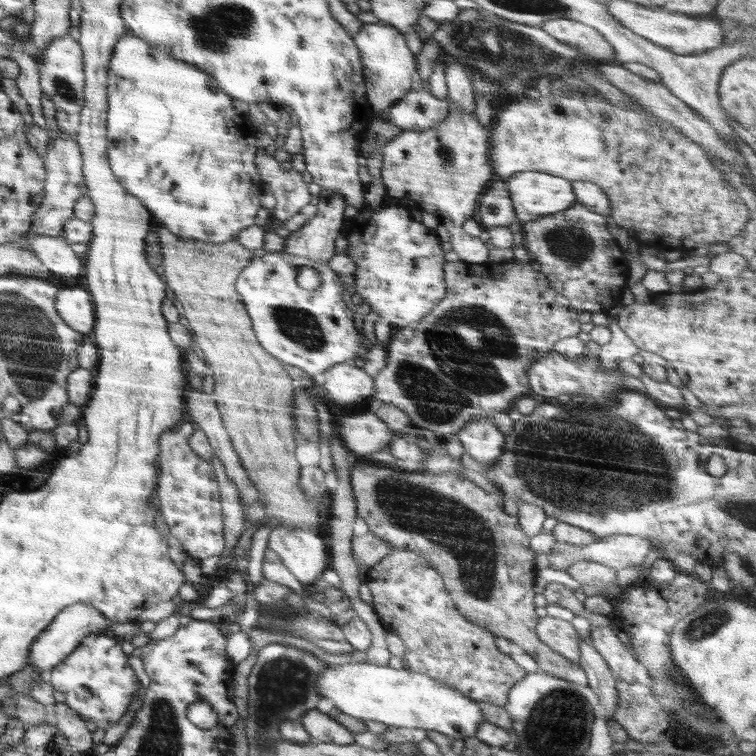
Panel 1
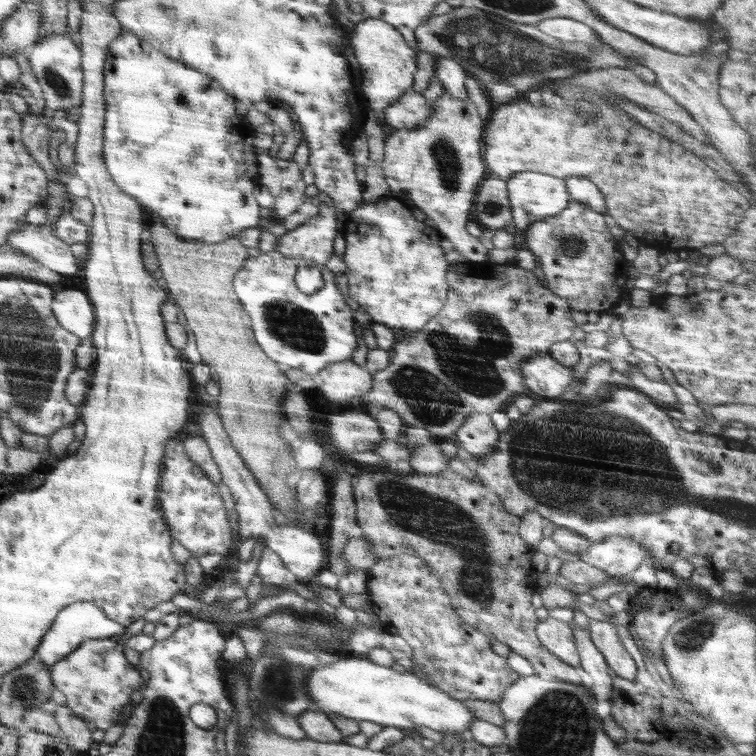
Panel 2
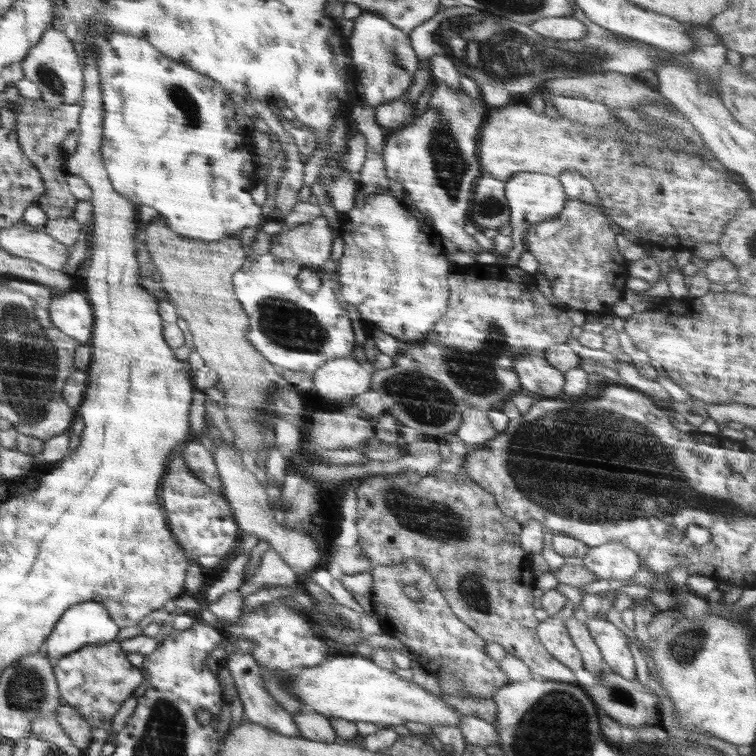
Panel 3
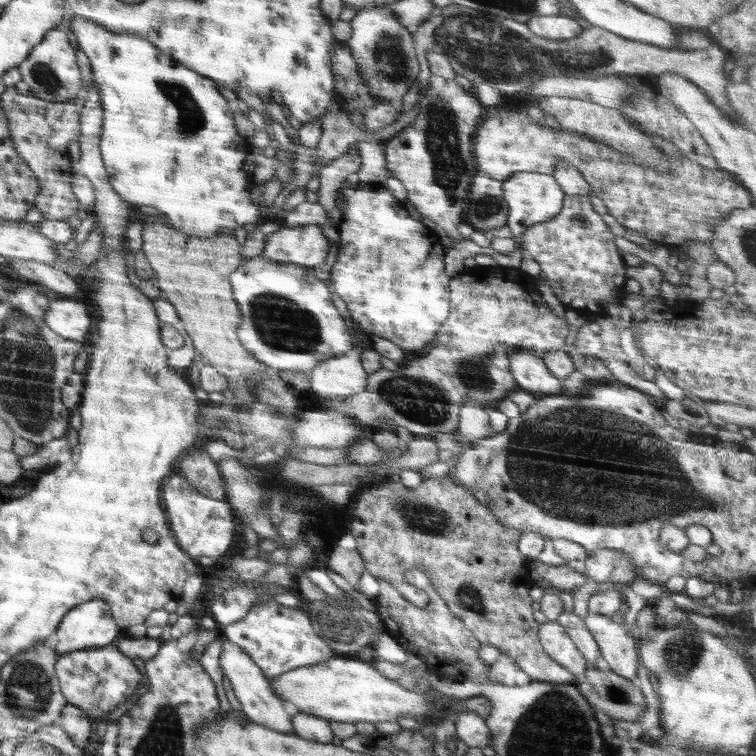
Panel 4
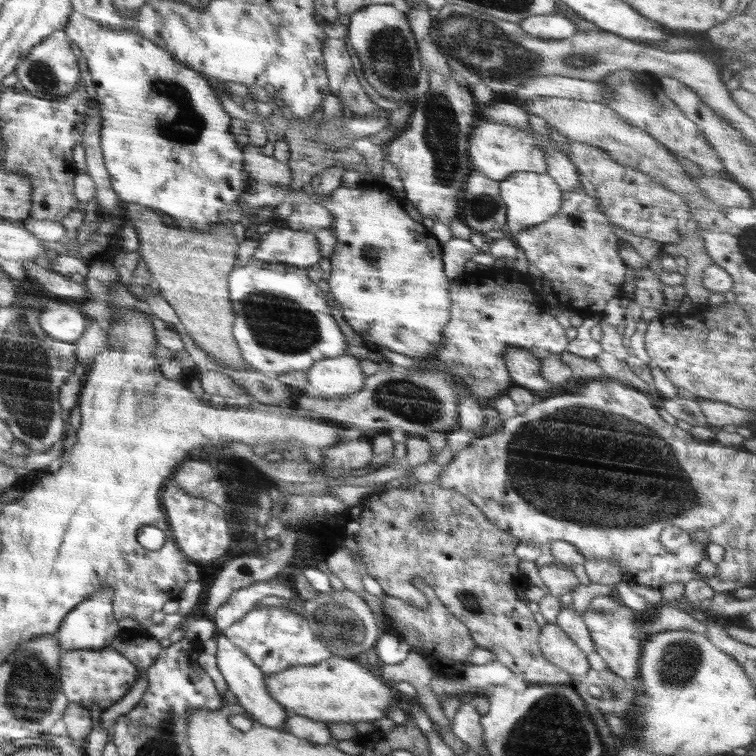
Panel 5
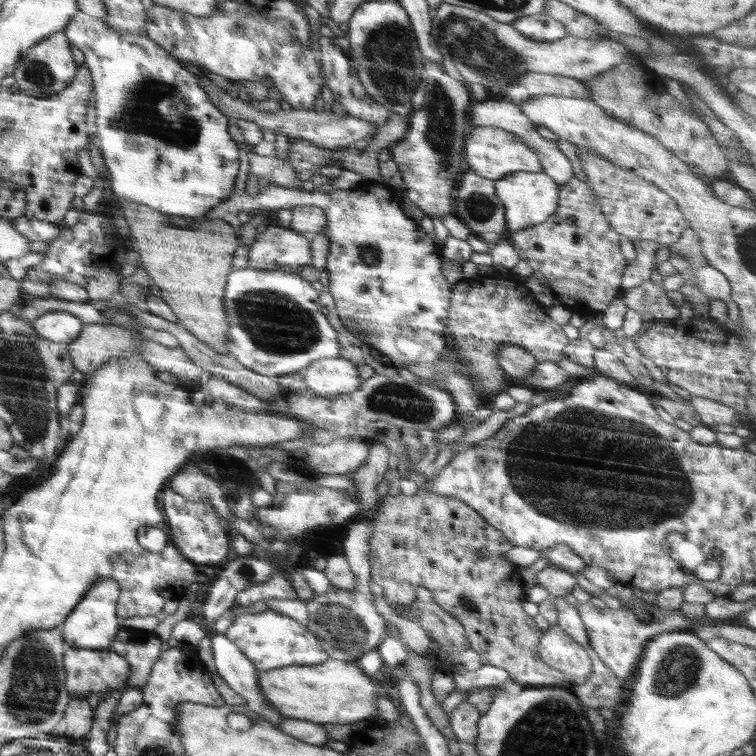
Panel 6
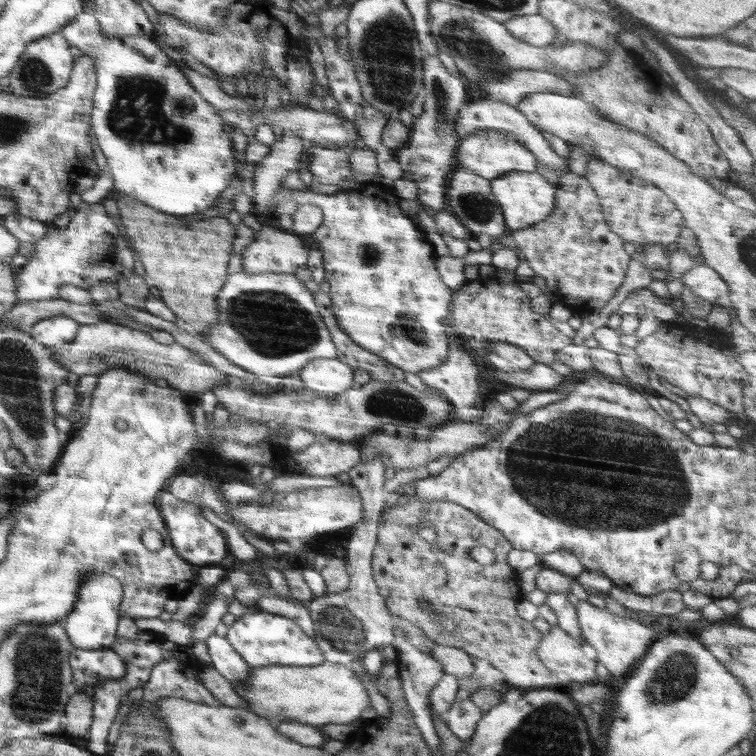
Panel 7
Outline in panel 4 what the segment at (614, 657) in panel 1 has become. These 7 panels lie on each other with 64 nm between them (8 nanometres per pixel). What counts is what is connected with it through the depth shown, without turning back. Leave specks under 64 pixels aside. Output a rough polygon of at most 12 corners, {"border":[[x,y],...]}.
{"border":[[626,620],[584,622],[610,670],[635,680],[638,639]]}

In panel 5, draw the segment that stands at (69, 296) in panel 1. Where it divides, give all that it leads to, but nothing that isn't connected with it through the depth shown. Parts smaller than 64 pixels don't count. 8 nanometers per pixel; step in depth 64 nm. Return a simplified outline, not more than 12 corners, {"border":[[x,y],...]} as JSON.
{"border":[[50,304],[40,329],[76,342],[88,320],[70,304]]}

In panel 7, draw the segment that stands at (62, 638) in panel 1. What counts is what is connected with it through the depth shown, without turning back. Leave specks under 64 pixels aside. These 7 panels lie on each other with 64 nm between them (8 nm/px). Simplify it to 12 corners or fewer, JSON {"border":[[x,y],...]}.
{"border":[[95,573],[64,632],[76,649],[115,642],[122,584]]}

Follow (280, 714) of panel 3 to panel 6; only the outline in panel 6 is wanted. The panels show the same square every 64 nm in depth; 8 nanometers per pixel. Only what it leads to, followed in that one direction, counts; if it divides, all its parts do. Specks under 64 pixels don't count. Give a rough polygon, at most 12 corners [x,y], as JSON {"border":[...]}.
{"border":[[212,632],[219,674],[247,708],[278,724],[259,671],[225,635]]}

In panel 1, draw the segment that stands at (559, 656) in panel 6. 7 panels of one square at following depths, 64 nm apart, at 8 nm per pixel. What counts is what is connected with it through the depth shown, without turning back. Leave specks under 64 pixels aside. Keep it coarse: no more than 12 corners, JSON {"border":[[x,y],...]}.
{"border":[[546,615],[535,631],[578,665],[581,640],[570,621]]}

